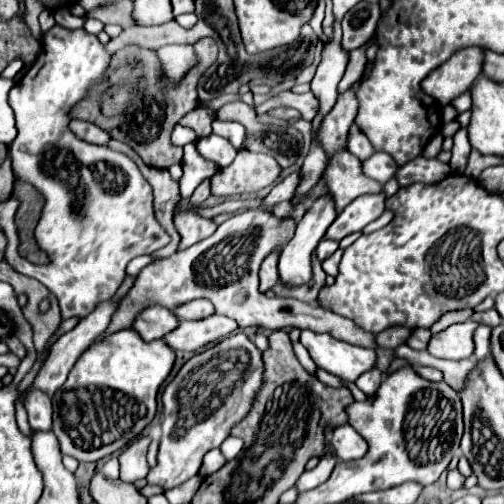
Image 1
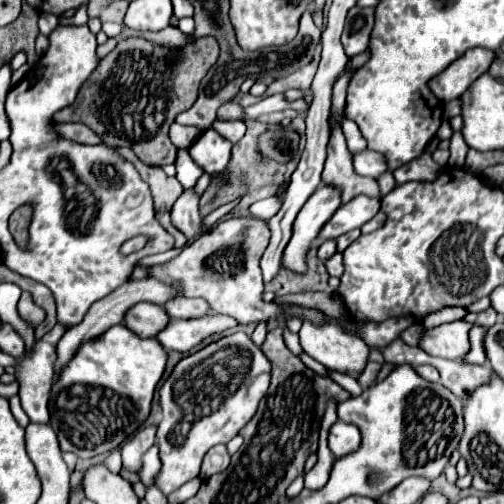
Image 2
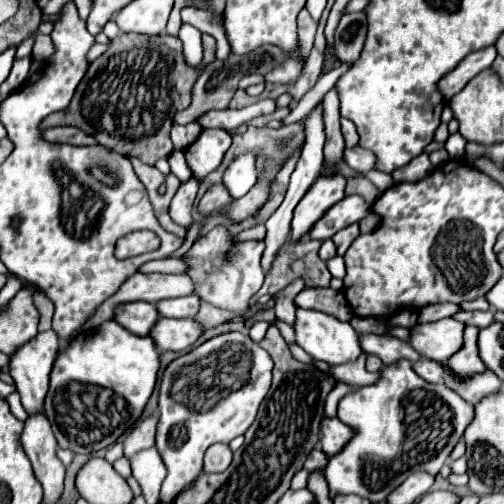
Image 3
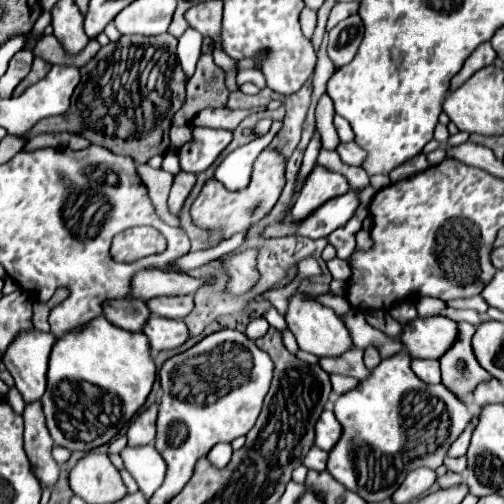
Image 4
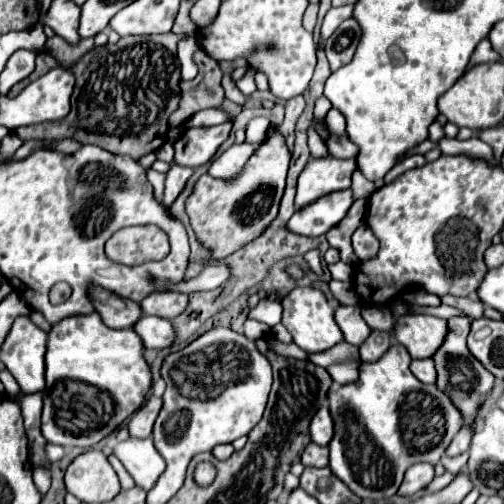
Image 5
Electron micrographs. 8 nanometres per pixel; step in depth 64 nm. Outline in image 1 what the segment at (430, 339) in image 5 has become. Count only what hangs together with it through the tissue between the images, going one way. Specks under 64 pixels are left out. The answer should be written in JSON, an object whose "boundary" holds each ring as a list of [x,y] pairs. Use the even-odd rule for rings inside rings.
{"boundary":[[[466,320],[462,324],[452,324],[450,328],[432,336],[432,340],[428,344],[428,352],[436,358],[446,358],[446,360],[472,358],[472,354],[474,354],[472,334],[476,328],[478,328],[478,322],[474,322],[474,320]]]}

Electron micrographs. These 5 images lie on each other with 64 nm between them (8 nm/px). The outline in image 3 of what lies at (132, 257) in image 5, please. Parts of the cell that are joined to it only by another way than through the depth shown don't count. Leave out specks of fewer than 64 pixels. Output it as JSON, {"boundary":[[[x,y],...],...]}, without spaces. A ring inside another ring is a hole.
{"boundary":[[[148,230],[132,232],[132,234],[128,234],[128,236],[124,236],[124,238],[118,240],[118,244],[116,244],[116,256],[118,258],[138,256],[138,254],[156,250],[158,244],[160,244],[160,240],[156,240],[156,236],[152,236],[152,232],[148,232]]]}

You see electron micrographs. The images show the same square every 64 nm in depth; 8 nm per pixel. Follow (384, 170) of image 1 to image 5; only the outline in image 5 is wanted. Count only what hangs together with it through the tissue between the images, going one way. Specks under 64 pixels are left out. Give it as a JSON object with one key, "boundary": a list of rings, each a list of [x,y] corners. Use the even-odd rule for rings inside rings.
{"boundary":[[[332,134],[332,140],[328,140],[328,150],[332,156],[340,158],[340,160],[356,160],[358,158],[358,146],[352,144],[346,136],[334,136]]]}

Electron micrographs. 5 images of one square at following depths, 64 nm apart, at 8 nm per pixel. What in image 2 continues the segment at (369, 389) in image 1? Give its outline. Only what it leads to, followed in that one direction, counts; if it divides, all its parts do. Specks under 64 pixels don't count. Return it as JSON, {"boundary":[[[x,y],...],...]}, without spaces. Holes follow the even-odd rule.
{"boundary":[[[368,362],[368,366],[364,368],[364,372],[358,376],[358,384],[360,384],[362,388],[370,388],[370,386],[374,386],[374,384],[376,384],[376,376],[378,376],[378,372],[380,372],[380,364],[376,364],[376,362]]]}

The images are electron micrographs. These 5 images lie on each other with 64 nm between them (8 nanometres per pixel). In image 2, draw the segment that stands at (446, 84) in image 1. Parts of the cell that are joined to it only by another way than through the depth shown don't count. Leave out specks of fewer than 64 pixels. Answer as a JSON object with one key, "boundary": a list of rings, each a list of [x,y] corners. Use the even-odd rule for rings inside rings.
{"boundary":[[[486,48],[466,50],[458,60],[454,60],[448,68],[444,68],[440,74],[436,74],[428,82],[428,88],[442,102],[460,98],[464,94],[464,90],[468,90],[468,86],[488,70],[494,56],[496,54]]]}

